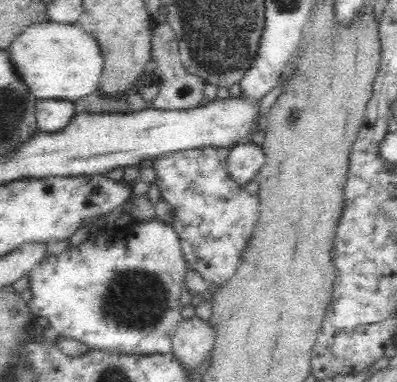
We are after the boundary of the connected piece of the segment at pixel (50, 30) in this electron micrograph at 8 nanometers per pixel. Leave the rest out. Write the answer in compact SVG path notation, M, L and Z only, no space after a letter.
M46 22L29 24L7 46L11 66L28 92L37 99L80 100L95 94L103 62L99 42L78 22Z

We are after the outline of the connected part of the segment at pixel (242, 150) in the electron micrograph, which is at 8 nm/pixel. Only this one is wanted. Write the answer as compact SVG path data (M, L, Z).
M236 143L227 156L225 170L229 177L243 188L258 176L264 163L265 156L260 146Z

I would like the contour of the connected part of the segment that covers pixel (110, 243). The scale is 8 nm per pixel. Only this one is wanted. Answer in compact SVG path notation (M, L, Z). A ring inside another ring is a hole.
M146 220L142 222L132 221L128 225L116 230L116 228L104 228L104 230L96 230L88 235L84 242L78 244L69 244L66 250L54 254L48 254L38 263L30 274L30 287L32 290L32 298L29 301L30 310L36 317L46 316L50 324L60 337L68 339L76 339L80 342L89 344L91 348L100 351L108 351L116 353L116 355L162 355L173 351L173 332L177 327L178 321L182 320L182 303L180 303L180 294L185 286L185 264L186 258L182 249L181 236L178 235L177 229L173 224L166 224L160 220Z

